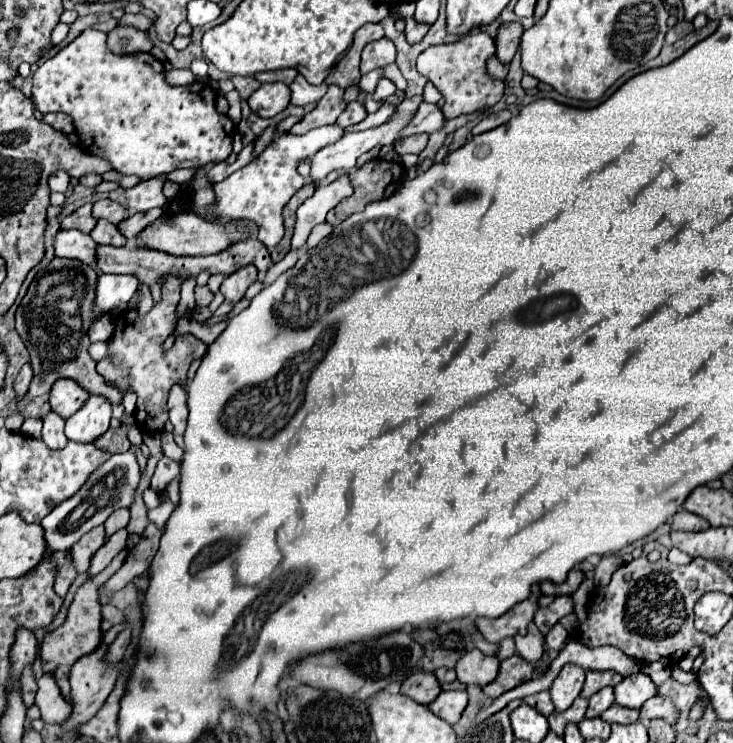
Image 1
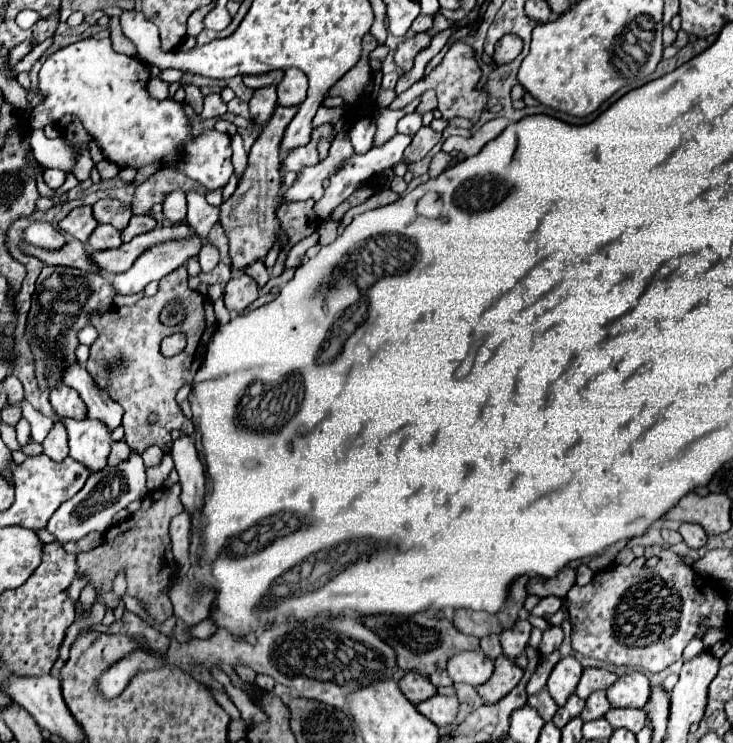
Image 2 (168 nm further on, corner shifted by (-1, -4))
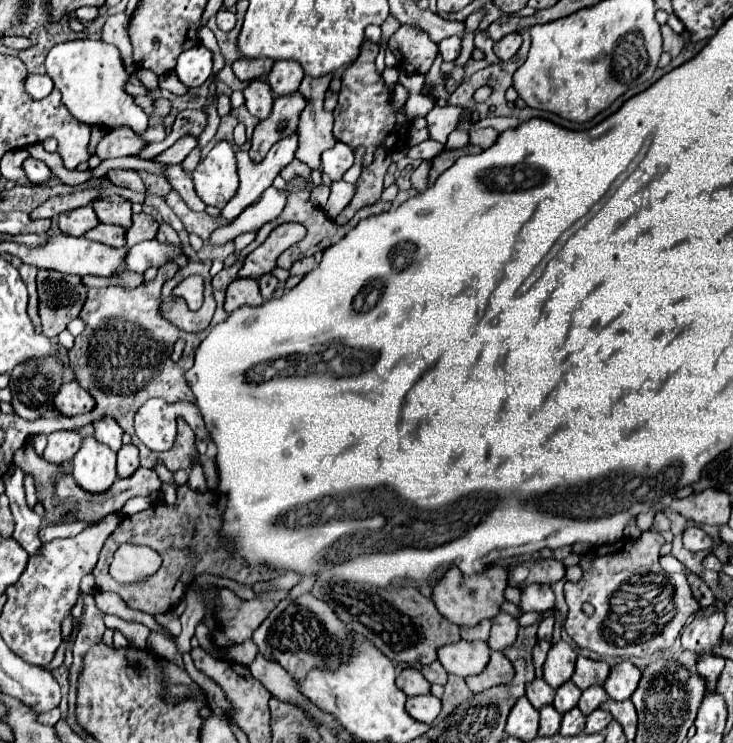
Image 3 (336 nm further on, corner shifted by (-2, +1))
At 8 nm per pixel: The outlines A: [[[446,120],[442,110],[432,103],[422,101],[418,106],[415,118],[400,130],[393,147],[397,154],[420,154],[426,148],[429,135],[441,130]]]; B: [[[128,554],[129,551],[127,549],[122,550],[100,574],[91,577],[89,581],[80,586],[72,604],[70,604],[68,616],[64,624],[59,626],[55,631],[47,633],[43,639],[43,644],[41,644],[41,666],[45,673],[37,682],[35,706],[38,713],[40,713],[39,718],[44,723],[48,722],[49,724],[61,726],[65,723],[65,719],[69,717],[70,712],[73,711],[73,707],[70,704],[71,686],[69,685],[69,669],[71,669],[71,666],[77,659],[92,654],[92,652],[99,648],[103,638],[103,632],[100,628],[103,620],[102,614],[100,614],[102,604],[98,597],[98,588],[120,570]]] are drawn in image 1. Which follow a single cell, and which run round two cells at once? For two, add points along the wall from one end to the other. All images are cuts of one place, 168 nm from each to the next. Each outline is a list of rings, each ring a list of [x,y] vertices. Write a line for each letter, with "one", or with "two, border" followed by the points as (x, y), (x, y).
A: two, border (428, 135), (422, 132), (395, 141)
B: two, border (45, 673), (49, 673), (54, 678), (60, 692), (69, 700)

